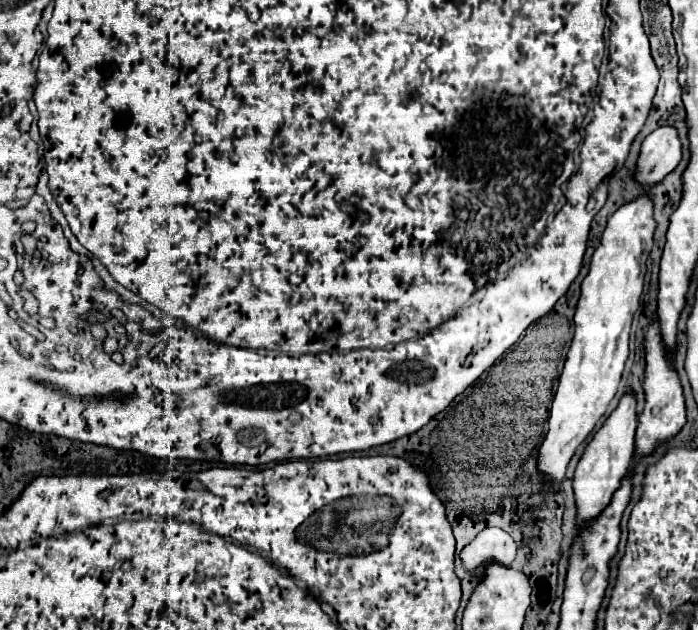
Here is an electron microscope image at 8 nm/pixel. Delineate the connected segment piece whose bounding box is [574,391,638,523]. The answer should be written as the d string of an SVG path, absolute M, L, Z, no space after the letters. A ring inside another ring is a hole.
M626 391L618 401L618 407L604 421L592 441L586 445L584 455L576 467L574 475L574 493L578 505L578 523L584 519L596 517L606 503L610 503L612 493L618 489L620 479L630 467L630 457L634 453L634 431L636 431L636 393Z

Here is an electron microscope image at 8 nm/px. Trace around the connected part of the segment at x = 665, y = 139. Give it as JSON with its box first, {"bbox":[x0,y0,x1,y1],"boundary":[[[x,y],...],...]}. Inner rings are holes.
{"bbox":[636,125,682,185],"boundary":[[[664,125],[652,131],[640,149],[636,179],[646,185],[662,181],[682,159],[682,143],[676,127]]]}

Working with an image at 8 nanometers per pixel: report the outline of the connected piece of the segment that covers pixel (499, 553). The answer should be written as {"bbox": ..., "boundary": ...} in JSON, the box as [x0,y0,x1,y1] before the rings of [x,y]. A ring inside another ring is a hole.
{"bbox":[460,527,516,573],"boundary":[[[498,527],[484,529],[470,545],[466,545],[460,551],[460,561],[468,573],[474,573],[478,567],[490,561],[496,561],[500,565],[510,565],[514,557],[516,557],[514,539]]]}

